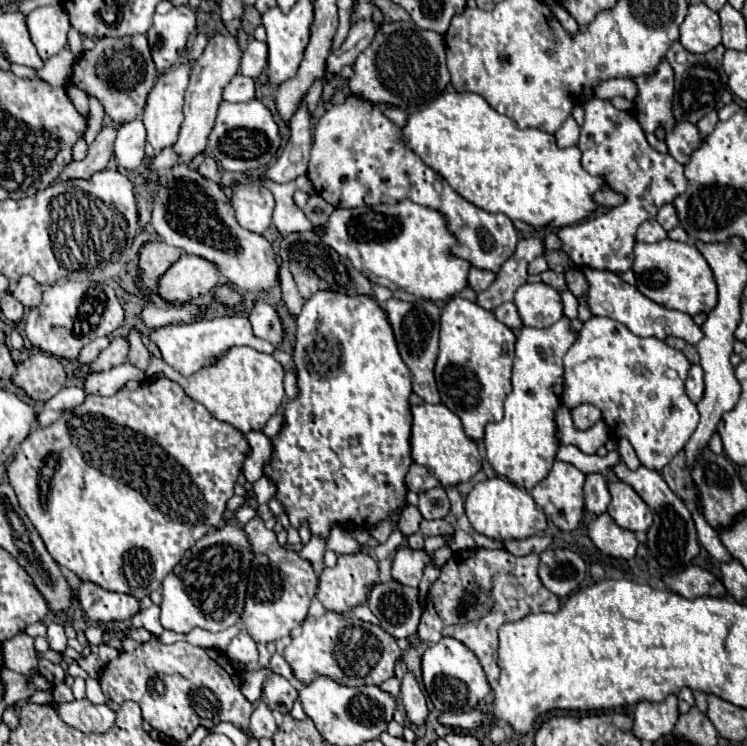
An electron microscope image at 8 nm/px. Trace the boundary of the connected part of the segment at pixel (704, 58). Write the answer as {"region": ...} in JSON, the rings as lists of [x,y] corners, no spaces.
{"region":[[[674,42],[674,46],[668,50],[666,60],[670,62],[674,70],[674,98],[672,98],[672,114],[676,122],[692,122],[696,124],[702,116],[714,110],[716,102],[720,100],[722,92],[726,90],[728,76],[722,70],[722,54],[724,48],[716,46],[708,54],[692,54],[680,46],[680,42]]]}

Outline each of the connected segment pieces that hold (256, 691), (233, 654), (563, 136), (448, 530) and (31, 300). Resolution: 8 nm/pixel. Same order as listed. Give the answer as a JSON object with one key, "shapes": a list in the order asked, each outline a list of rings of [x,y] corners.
{"shapes":[[[[268,666],[257,671],[248,671],[242,676],[241,691],[247,700],[256,702],[261,698],[263,682],[271,672]]],[[[240,632],[232,638],[228,650],[226,650],[226,656],[232,658],[232,660],[238,660],[238,662],[244,662],[248,666],[256,666],[258,664],[258,650],[256,650],[256,642]]],[[[572,116],[566,118],[566,122],[564,122],[564,124],[560,126],[560,130],[554,134],[558,148],[576,146],[576,144],[578,144],[578,134],[580,134],[580,128],[578,128],[576,120],[574,120]]],[[[422,520],[420,522],[422,536],[440,536],[440,534],[454,534],[454,528],[446,520]]],[[[22,276],[16,284],[10,288],[12,296],[24,304],[24,308],[34,308],[42,300],[42,286],[32,280],[32,276]]]]}

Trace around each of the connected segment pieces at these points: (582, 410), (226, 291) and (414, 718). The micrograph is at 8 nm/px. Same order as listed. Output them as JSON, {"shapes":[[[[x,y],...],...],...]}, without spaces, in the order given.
{"shapes":[[[[580,404],[572,412],[572,418],[574,418],[574,424],[578,430],[586,430],[600,420],[600,410],[594,404]]],[[[220,284],[216,290],[214,290],[214,294],[216,294],[216,298],[220,300],[220,302],[224,302],[224,304],[228,304],[228,306],[238,306],[238,302],[240,302],[240,296],[230,288],[230,286],[224,286],[224,284]]],[[[408,672],[402,680],[402,690],[400,690],[400,702],[404,706],[404,714],[406,720],[412,726],[422,726],[428,718],[428,706],[426,706],[426,698],[422,694],[422,690],[418,688],[416,678]]]]}

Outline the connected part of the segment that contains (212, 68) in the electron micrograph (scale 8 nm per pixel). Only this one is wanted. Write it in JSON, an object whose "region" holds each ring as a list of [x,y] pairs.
{"region":[[[222,32],[222,34],[216,34],[216,36],[212,36],[208,40],[208,46],[204,48],[204,54],[196,60],[196,64],[192,68],[188,90],[186,90],[184,122],[182,122],[182,128],[180,128],[178,142],[174,144],[174,150],[180,156],[178,162],[190,164],[192,156],[196,156],[198,152],[202,152],[206,148],[208,136],[210,136],[214,120],[216,120],[218,106],[222,102],[222,90],[238,74],[240,56],[242,56],[242,50],[240,50],[238,38],[234,34],[230,34],[230,32]]]}

